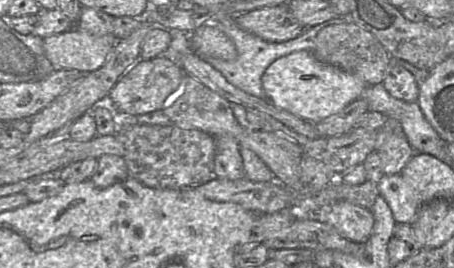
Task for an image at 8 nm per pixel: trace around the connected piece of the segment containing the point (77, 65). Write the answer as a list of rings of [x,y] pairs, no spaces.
[[[74,27],[44,38],[43,47],[55,69],[86,74],[104,65],[117,41],[113,35],[97,36]]]

